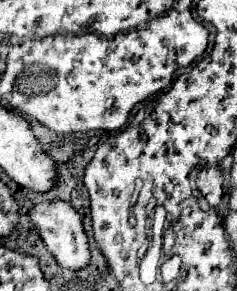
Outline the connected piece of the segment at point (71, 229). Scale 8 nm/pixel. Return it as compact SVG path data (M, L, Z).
M54 200L54 202L42 202L36 204L30 212L30 220L34 222L34 226L38 228L44 244L48 246L50 254L56 258L56 262L64 268L70 270L82 270L90 264L90 248L88 248L88 236L82 228L82 218L80 214L62 200Z

